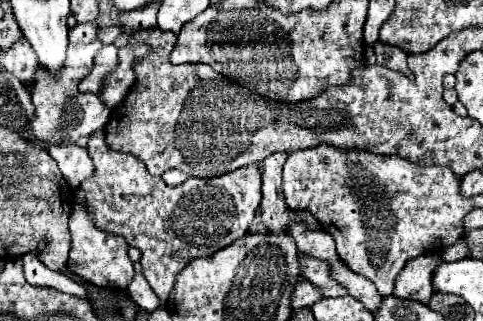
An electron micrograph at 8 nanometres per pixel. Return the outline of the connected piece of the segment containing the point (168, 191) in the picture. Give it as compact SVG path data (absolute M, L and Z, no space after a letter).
M104 130L90 136L88 152L96 170L80 184L76 198L90 212L96 228L122 236L142 252L142 274L162 302L168 300L178 272L190 260L212 256L248 232L262 200L258 164L228 172L226 180L224 176L188 178L180 186L166 186L162 178L150 176L138 158L110 150Z

